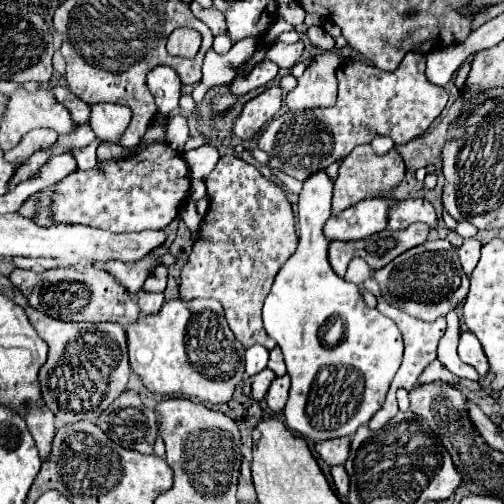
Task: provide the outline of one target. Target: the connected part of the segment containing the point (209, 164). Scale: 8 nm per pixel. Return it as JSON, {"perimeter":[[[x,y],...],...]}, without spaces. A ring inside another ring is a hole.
{"perimeter":[[[204,145],[200,148],[183,151],[182,158],[188,166],[192,179],[204,179],[214,169],[220,159],[220,155],[211,145]]]}

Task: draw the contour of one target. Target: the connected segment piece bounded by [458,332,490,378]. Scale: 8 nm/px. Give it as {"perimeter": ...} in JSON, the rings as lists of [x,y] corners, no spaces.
{"perimeter":[[[464,332],[460,336],[458,354],[460,354],[460,358],[462,358],[464,364],[472,366],[480,374],[480,378],[486,378],[488,376],[490,366],[488,366],[488,360],[486,360],[486,356],[482,352],[482,346],[480,346],[480,342],[478,342],[476,336],[472,336],[470,332]]]}

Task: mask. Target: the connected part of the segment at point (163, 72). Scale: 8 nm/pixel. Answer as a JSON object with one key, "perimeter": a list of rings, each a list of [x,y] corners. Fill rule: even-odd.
{"perimeter":[[[160,66],[148,72],[148,88],[162,114],[170,114],[178,108],[180,86],[182,86],[180,78],[168,66]]]}

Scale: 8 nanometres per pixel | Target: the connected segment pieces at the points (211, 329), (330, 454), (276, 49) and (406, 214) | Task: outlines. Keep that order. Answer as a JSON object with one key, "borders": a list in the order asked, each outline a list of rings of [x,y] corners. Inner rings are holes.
{"borders":[[[[168,300],[160,308],[160,312],[138,318],[134,324],[126,328],[126,342],[128,342],[128,356],[130,368],[134,374],[142,378],[142,384],[156,394],[164,396],[184,396],[184,398],[198,398],[208,400],[212,404],[224,404],[232,398],[236,384],[242,380],[244,374],[244,348],[234,338],[226,318],[222,304],[218,300]]],[[[350,436],[316,442],[316,452],[328,466],[344,464],[348,458],[348,450],[350,450]]],[[[278,42],[266,52],[266,58],[276,62],[280,68],[292,68],[298,62],[298,58],[302,56],[302,50],[304,50],[302,42],[296,42],[296,44]]],[[[424,198],[398,200],[388,210],[388,228],[390,230],[402,230],[414,222],[424,222],[430,228],[436,226],[436,212],[428,200]]]]}

